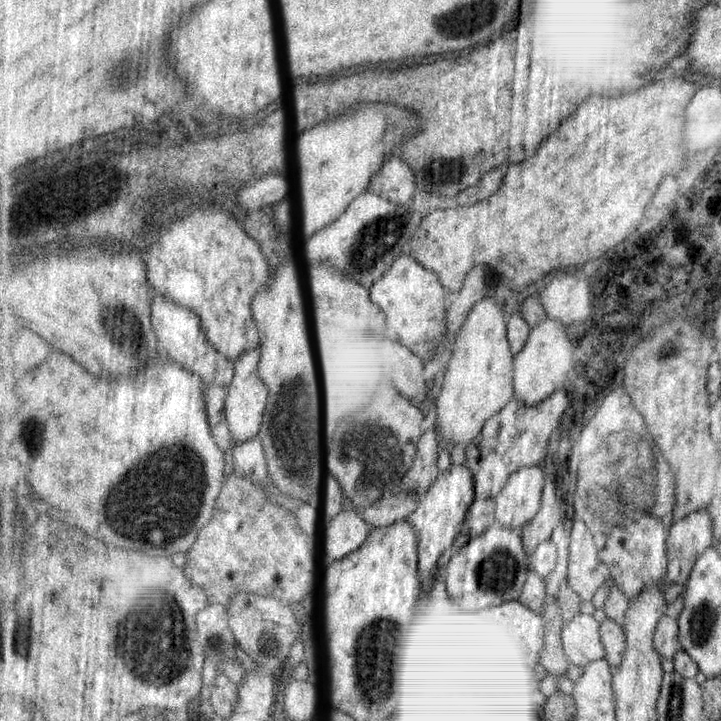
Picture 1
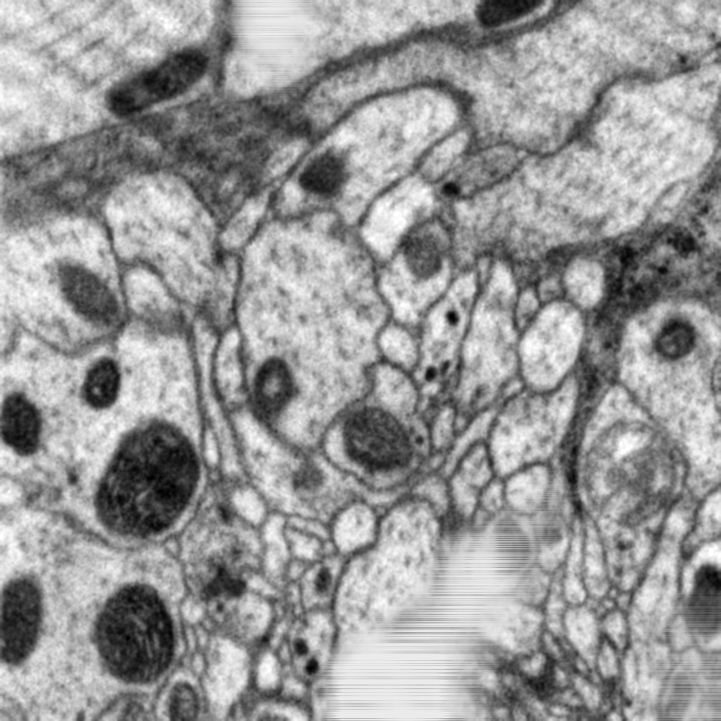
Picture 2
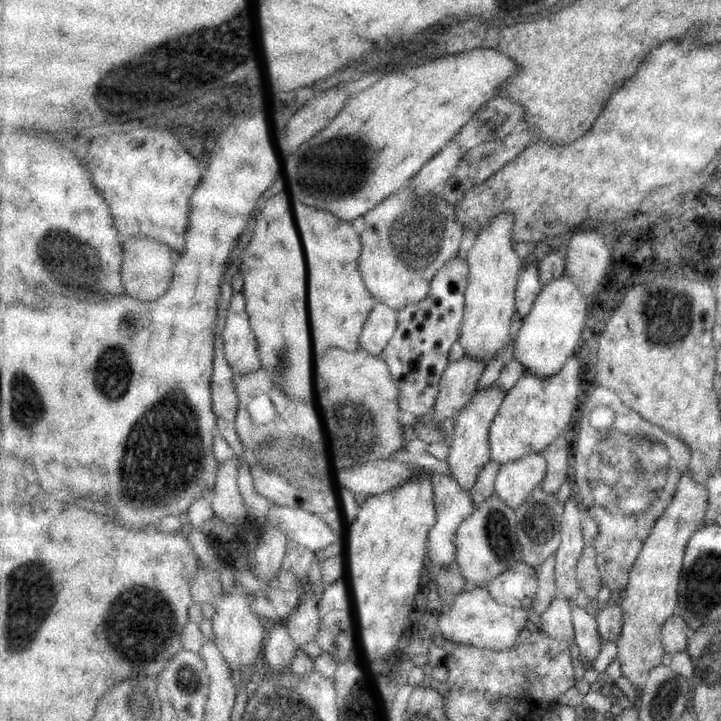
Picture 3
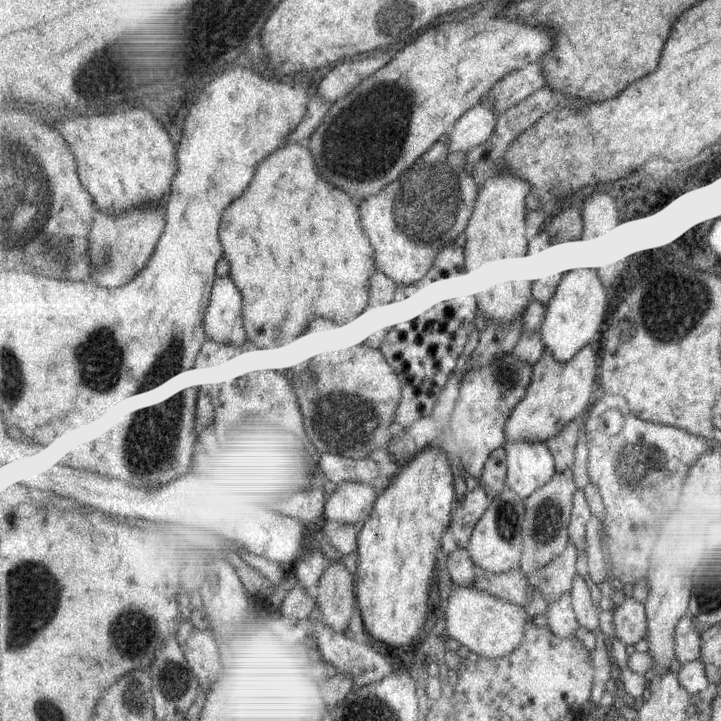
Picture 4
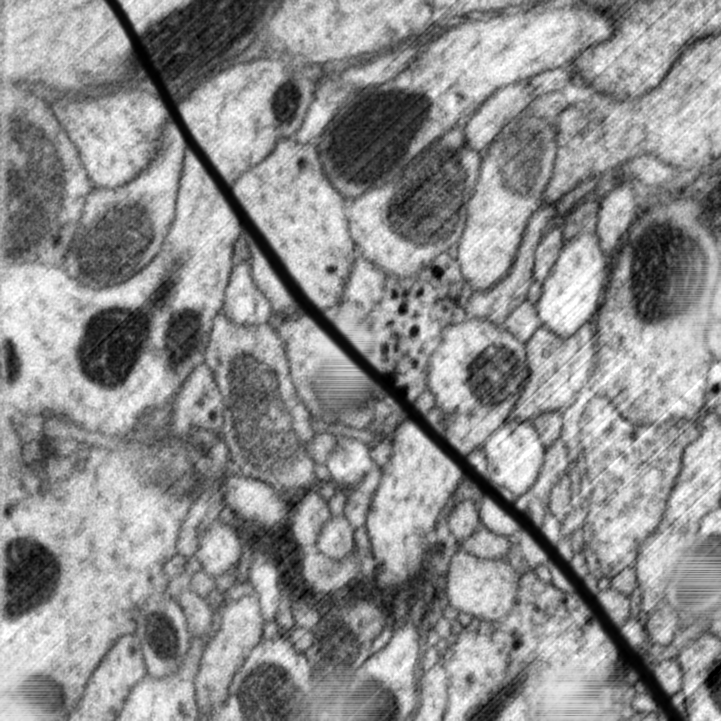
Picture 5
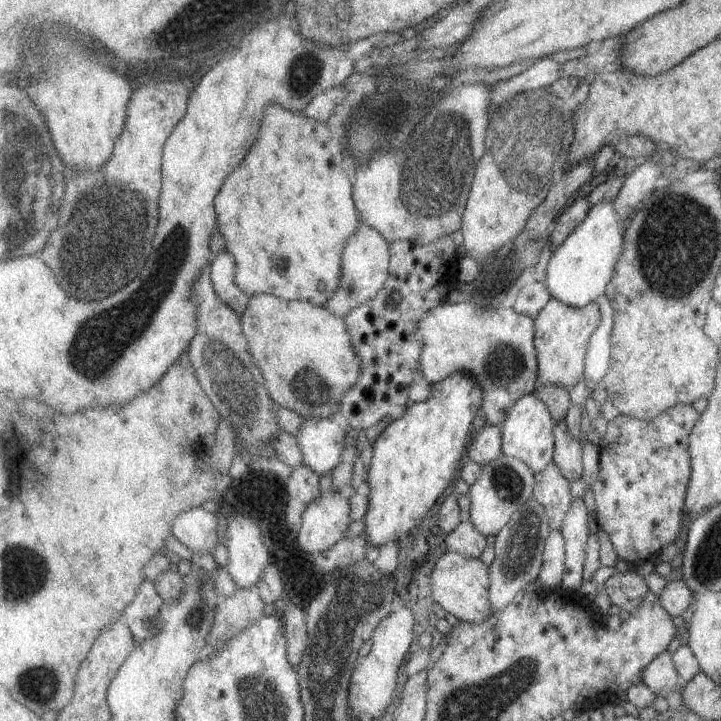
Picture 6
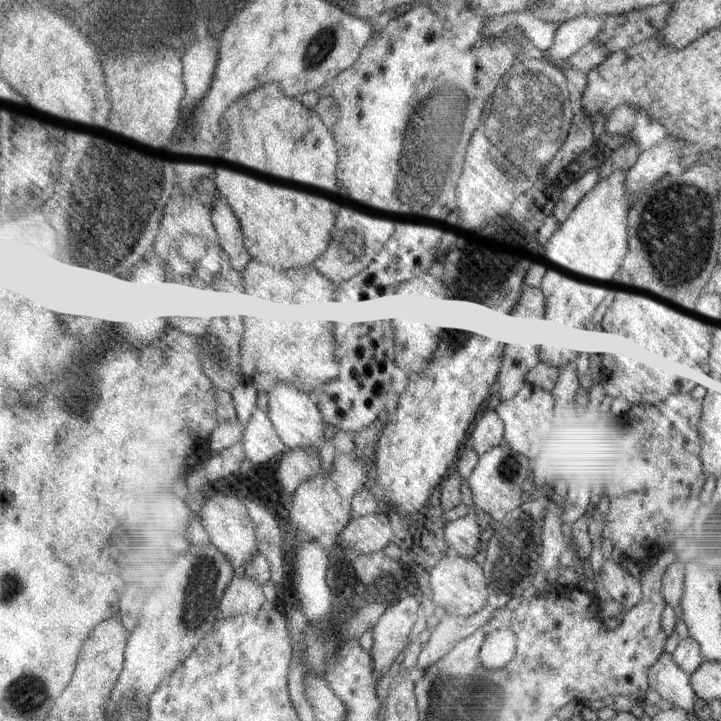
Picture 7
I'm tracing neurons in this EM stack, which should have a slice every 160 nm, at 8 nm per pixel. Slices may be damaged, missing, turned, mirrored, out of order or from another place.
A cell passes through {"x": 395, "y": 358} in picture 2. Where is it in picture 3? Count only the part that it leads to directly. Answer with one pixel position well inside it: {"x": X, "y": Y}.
{"x": 384, "y": 322}

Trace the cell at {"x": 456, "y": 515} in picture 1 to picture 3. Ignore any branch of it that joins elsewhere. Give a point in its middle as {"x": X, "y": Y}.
{"x": 471, "y": 449}

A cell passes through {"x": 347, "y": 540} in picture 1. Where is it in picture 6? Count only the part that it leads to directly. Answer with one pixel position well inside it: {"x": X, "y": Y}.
{"x": 322, "y": 441}

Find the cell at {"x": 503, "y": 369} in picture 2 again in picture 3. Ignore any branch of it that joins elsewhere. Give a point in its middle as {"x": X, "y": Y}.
{"x": 496, "y": 270}

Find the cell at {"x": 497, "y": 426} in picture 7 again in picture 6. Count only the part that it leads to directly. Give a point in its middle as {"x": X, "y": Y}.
{"x": 488, "y": 445}

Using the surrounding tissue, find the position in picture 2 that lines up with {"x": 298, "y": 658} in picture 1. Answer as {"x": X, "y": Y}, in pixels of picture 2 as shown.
{"x": 272, "y": 660}

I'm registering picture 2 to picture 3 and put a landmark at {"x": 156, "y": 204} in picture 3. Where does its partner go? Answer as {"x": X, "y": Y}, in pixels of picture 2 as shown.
{"x": 145, "y": 206}

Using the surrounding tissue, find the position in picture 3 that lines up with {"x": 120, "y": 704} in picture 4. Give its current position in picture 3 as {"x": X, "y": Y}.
{"x": 120, "y": 690}

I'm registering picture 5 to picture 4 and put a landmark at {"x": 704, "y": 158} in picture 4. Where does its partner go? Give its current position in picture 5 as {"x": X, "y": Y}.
{"x": 706, "y": 175}

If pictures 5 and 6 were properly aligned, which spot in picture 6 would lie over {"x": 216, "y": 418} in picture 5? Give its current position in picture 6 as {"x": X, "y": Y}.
{"x": 206, "y": 426}

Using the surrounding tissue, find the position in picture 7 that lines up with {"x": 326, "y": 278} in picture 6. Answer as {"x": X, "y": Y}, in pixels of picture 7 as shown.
{"x": 333, "y": 253}

